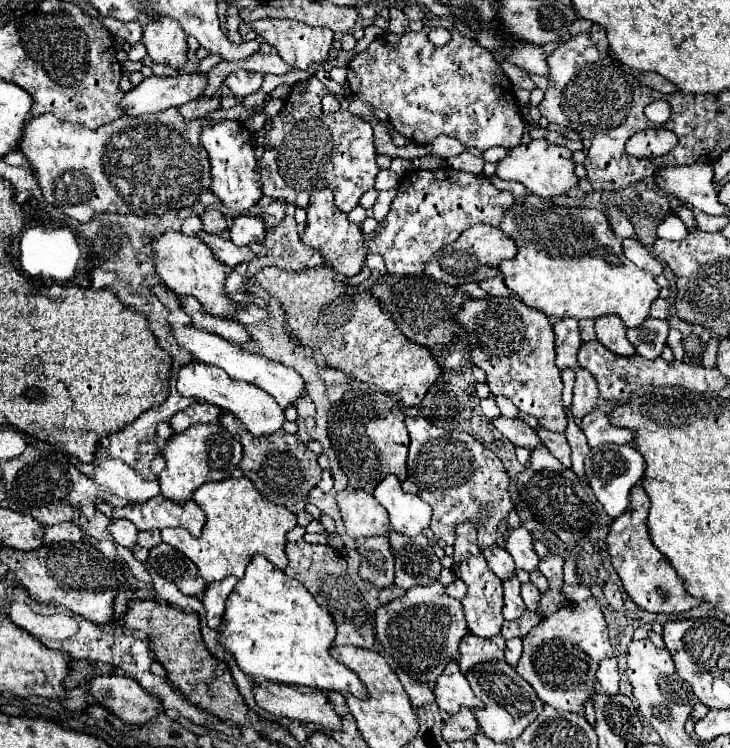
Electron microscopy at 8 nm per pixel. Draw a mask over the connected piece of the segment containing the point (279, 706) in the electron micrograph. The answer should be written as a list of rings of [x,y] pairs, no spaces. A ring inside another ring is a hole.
[[[256,683],[254,687],[254,697],[256,703],[274,713],[274,715],[282,715],[288,719],[296,719],[300,723],[312,723],[318,725],[322,731],[340,731],[342,729],[342,719],[340,715],[334,711],[328,693],[312,689],[312,687],[290,687],[290,685],[282,685],[282,683]]]

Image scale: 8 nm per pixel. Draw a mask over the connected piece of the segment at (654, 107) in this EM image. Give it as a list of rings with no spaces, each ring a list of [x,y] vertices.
[[[652,101],[652,103],[646,105],[644,113],[646,113],[646,117],[648,117],[650,121],[662,125],[662,123],[666,123],[666,121],[670,119],[672,107],[670,107],[670,103],[666,103],[666,101]]]

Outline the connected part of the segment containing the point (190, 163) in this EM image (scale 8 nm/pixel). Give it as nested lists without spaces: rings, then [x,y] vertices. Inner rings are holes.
[[[240,103],[228,111],[224,109],[216,109],[216,111],[210,111],[206,117],[202,119],[182,119],[182,113],[176,109],[176,107],[170,107],[162,113],[150,113],[150,115],[138,115],[138,117],[130,117],[130,115],[122,115],[120,119],[116,119],[114,123],[106,123],[98,129],[86,129],[82,125],[74,125],[74,123],[68,123],[68,121],[58,121],[54,115],[40,115],[40,117],[32,117],[28,119],[28,125],[26,125],[26,135],[20,143],[20,151],[30,159],[34,171],[36,171],[36,177],[38,177],[38,183],[40,183],[40,189],[44,193],[44,199],[46,203],[52,203],[56,207],[60,207],[60,211],[80,223],[86,223],[90,221],[94,215],[98,213],[122,213],[122,215],[162,215],[162,213],[168,213],[168,211],[178,211],[178,209],[186,209],[186,207],[192,207],[198,203],[198,195],[204,191],[204,189],[210,189],[210,183],[212,183],[212,177],[210,177],[210,157],[208,157],[208,151],[200,145],[200,133],[204,129],[204,125],[214,125],[218,121],[224,121],[224,119],[242,119],[242,115],[250,115]]]

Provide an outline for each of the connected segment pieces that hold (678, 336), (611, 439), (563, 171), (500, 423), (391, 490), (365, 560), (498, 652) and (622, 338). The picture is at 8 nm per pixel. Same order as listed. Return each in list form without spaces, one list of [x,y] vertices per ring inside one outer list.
[[[670,329],[668,343],[670,343],[672,351],[674,351],[674,359],[676,359],[676,361],[680,361],[680,359],[684,357],[684,349],[682,349],[682,337],[684,337],[684,335],[682,335],[678,329]]]
[[[596,409],[582,419],[582,431],[588,437],[590,447],[598,447],[600,443],[632,443],[634,431],[616,427],[610,423],[610,415]]]
[[[544,139],[532,141],[528,145],[518,145],[514,147],[500,163],[496,175],[500,179],[514,179],[526,185],[534,195],[540,195],[544,199],[554,199],[560,195],[566,195],[570,189],[578,187],[580,177],[574,171],[574,161],[572,161],[572,151],[560,145],[546,143]]]
[[[498,417],[492,421],[492,425],[508,439],[512,441],[516,447],[526,447],[526,449],[536,449],[536,447],[542,447],[542,439],[538,437],[538,433],[526,425],[524,421],[520,419],[508,419],[508,417]]]
[[[388,475],[386,479],[382,479],[382,483],[374,491],[374,497],[388,511],[394,531],[416,537],[422,535],[426,527],[430,527],[432,507],[416,495],[406,493],[396,475]]]
[[[366,537],[358,547],[362,565],[360,575],[384,589],[394,583],[394,555],[388,537]]]
[[[466,635],[466,639],[462,639],[462,649],[460,649],[460,659],[458,659],[462,673],[466,675],[478,663],[504,661],[504,643],[506,641],[502,639],[502,635],[496,635],[490,639]]]
[[[606,315],[596,321],[596,335],[602,345],[606,345],[616,355],[632,357],[636,349],[626,339],[626,327],[618,315]]]

